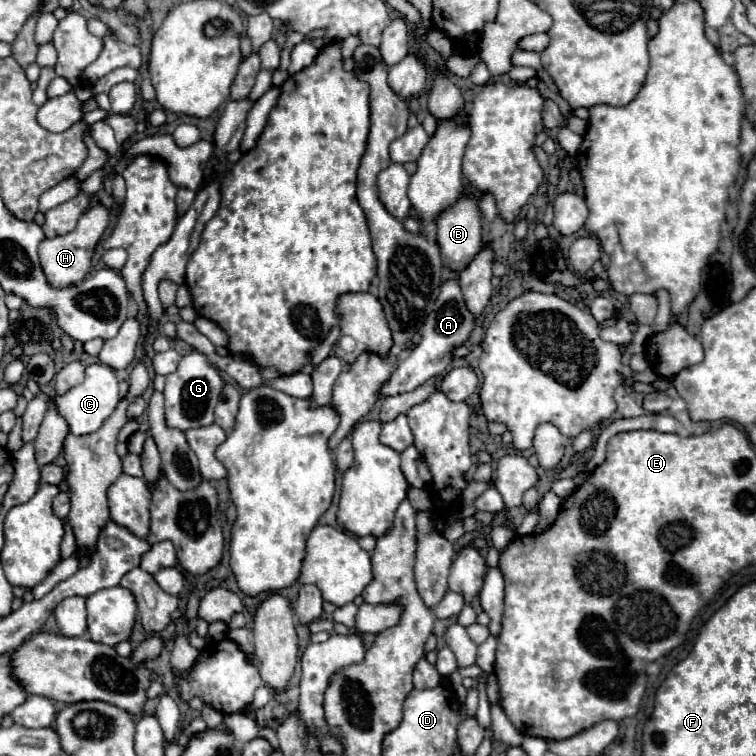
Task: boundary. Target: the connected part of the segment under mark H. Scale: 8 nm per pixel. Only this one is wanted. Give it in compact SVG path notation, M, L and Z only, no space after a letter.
M102 204L90 206L78 220L78 226L66 234L66 236L56 236L54 240L44 240L38 248L42 272L52 288L66 288L70 284L78 284L84 280L84 276L90 270L90 260L94 254L94 248L98 240L102 238L104 230L108 226L108 210Z

